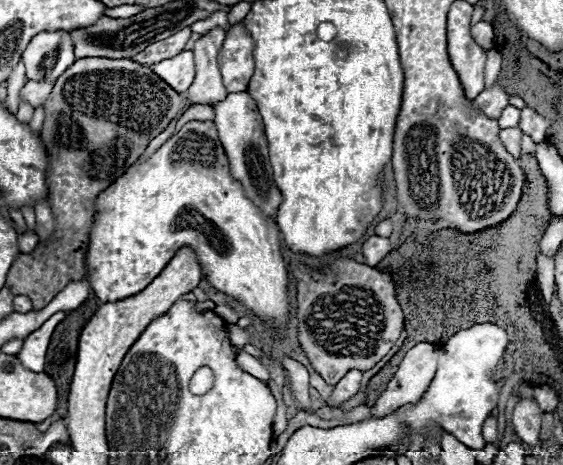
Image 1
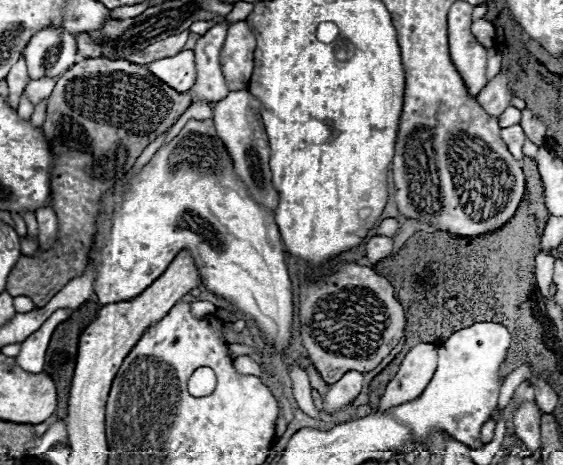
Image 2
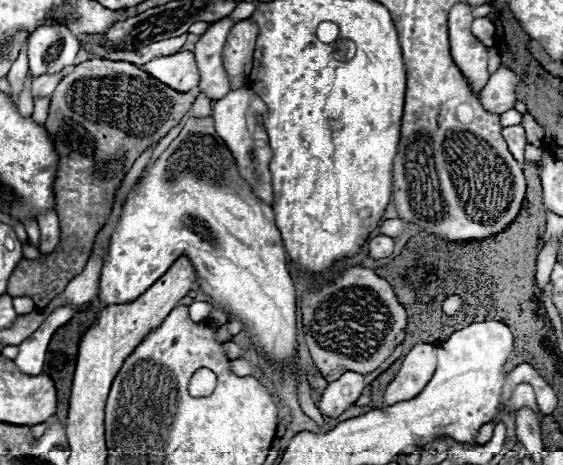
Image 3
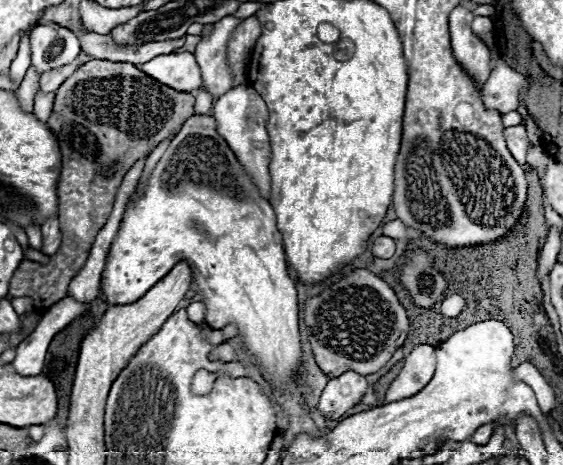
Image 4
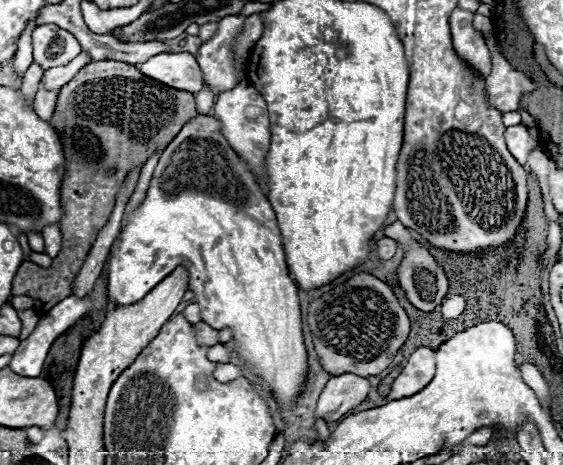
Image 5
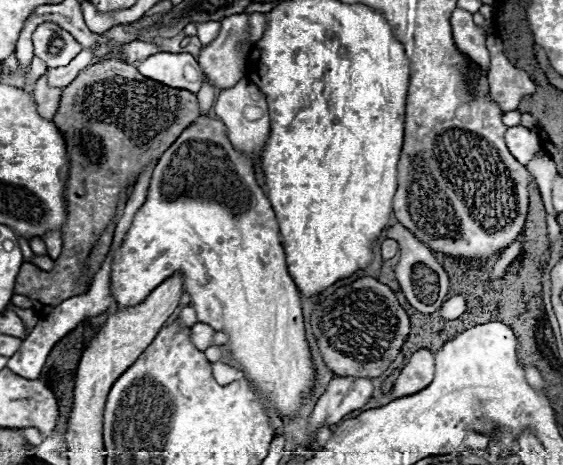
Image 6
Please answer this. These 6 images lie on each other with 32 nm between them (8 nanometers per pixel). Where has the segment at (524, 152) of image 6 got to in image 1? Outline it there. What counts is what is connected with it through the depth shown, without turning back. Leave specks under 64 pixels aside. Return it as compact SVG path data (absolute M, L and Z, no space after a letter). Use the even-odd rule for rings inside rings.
M506 128L506 130L500 130L500 142L504 144L504 148L514 156L514 158L520 158L520 136L522 136L522 130L520 128Z

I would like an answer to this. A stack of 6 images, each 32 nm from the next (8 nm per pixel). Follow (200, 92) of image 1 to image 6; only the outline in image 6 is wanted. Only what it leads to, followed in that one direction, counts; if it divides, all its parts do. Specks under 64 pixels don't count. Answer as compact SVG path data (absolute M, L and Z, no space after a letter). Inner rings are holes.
M234 14L222 20L220 34L202 46L198 64L216 90L232 88L244 76L244 54L240 42L248 36L248 14Z

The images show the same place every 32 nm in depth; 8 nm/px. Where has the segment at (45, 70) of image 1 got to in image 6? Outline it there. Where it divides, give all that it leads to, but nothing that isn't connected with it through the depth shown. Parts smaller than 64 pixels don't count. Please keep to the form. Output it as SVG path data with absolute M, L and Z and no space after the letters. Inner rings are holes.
M52 22L40 24L32 34L32 42L34 54L46 64L46 68L66 66L82 50L82 46L72 38L72 34Z

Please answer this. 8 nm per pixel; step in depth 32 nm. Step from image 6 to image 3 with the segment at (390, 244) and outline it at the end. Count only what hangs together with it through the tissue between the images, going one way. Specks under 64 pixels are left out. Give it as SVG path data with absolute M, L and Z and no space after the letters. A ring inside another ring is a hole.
M376 236L368 244L368 254L372 260L388 258L392 254L392 250L394 250L394 240L388 236Z

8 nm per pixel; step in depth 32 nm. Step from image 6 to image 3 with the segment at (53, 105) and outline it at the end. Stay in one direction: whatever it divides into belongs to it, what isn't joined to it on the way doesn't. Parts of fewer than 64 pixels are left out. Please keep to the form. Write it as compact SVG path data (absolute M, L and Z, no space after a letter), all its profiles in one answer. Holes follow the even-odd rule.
M38 98L38 100L34 102L34 114L32 114L32 120L34 120L36 124L44 124L44 122L46 122L48 106L50 106L50 98Z

